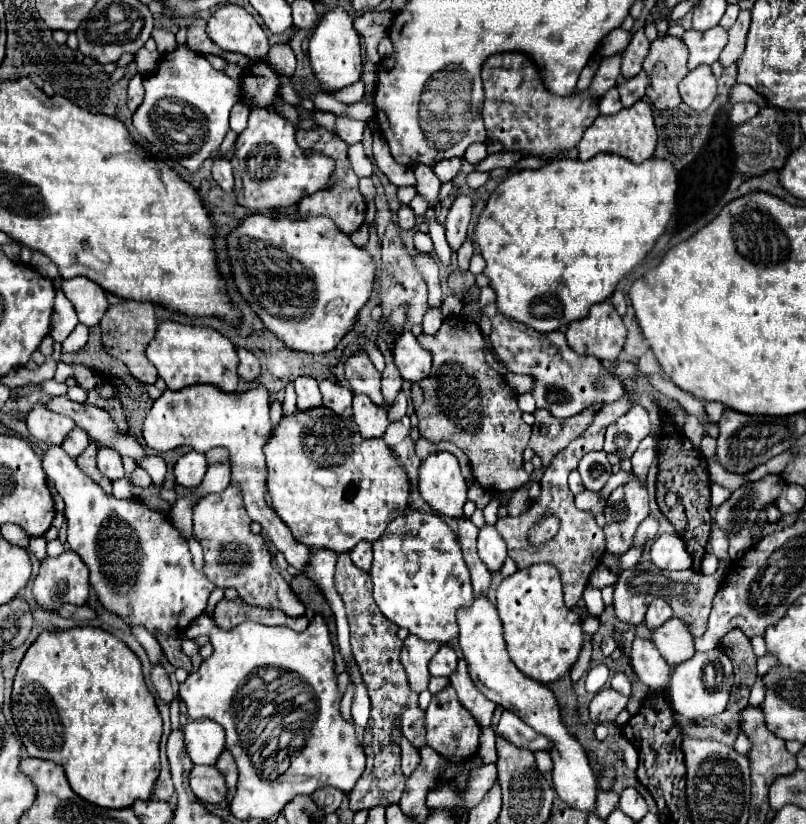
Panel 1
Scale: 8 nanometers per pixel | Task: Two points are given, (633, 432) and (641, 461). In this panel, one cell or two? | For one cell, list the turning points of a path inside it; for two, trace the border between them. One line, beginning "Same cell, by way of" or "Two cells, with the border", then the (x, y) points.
Two cells, with the border (630, 459), (637, 452), (640, 442), (642, 442), (644, 438), (647, 438), (649, 435), (651, 435)

